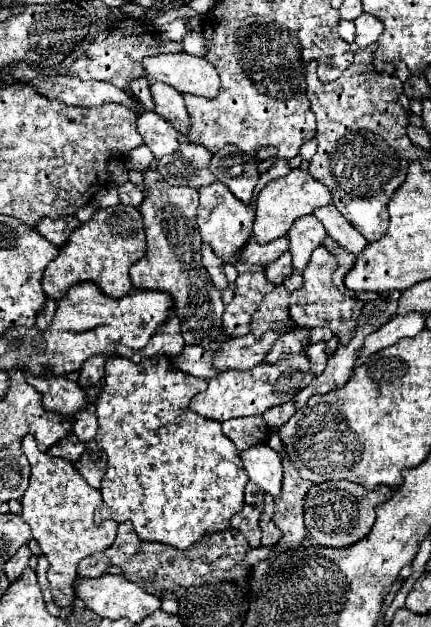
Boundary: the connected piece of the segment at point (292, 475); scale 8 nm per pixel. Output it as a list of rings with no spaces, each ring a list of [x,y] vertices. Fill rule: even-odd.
[[[283,456],[283,490],[275,498],[275,524],[283,532],[283,538],[277,544],[277,550],[285,548],[301,548],[301,540],[305,538],[305,522],[303,522],[303,498],[309,490],[311,482],[303,480],[295,466],[289,464]]]

